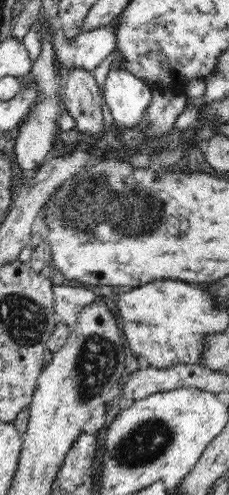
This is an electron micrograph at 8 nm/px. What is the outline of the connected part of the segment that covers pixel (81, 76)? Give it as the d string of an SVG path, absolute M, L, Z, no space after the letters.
M89 70L70 71L64 78L63 100L76 123L72 129L97 139L106 133L102 113L105 100L94 78L93 72Z

